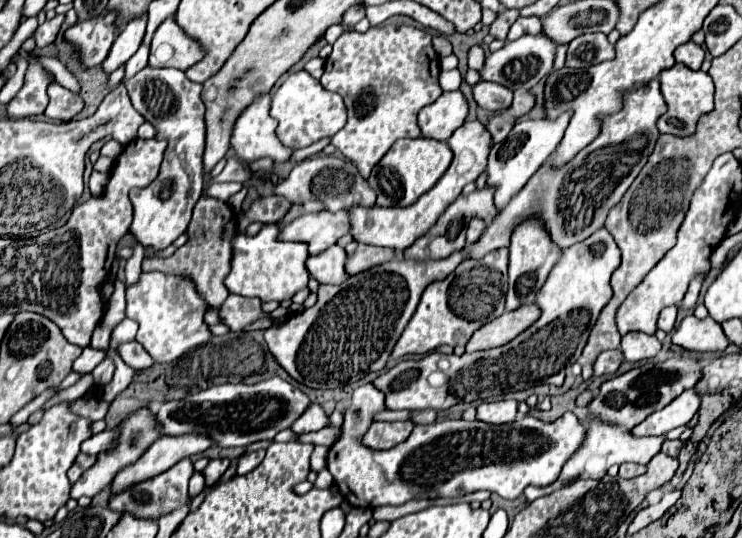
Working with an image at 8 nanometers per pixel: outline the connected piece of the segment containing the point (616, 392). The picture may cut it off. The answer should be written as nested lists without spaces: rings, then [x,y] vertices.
[[[669,358],[659,364],[637,366],[621,376],[615,376],[615,378],[603,382],[599,388],[599,394],[589,402],[587,410],[589,410],[589,416],[593,416],[593,418],[601,418],[603,422],[609,422],[613,426],[631,430],[635,424],[643,422],[653,410],[661,410],[661,406],[667,406],[683,390],[693,388],[699,378],[701,378],[701,368],[697,366],[697,362],[693,358],[681,358],[681,360]]]

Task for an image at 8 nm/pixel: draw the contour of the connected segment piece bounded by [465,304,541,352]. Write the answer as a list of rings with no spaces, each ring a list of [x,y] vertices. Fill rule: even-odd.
[[[533,304],[533,306],[523,306],[521,310],[513,310],[513,312],[505,312],[499,318],[495,318],[493,322],[487,322],[485,326],[481,326],[481,330],[477,330],[471,340],[467,342],[467,352],[477,352],[477,350],[487,350],[487,348],[495,348],[495,346],[503,346],[507,342],[511,342],[517,334],[521,334],[525,328],[529,328],[537,318],[539,318],[541,310]]]

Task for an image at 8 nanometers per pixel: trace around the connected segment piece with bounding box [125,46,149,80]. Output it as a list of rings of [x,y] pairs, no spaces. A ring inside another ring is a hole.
[[[141,46],[125,64],[125,80],[131,78],[133,74],[137,74],[139,70],[143,70],[147,66],[147,56],[149,56],[149,48]]]

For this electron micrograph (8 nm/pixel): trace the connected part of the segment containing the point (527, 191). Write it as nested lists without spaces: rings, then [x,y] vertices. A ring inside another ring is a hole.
[[[651,80],[641,90],[627,94],[623,108],[603,120],[601,134],[589,146],[585,146],[559,170],[549,170],[549,164],[545,162],[523,186],[523,190],[501,210],[501,214],[487,224],[481,238],[463,248],[465,254],[469,254],[469,258],[483,258],[491,250],[509,246],[511,230],[529,214],[537,214],[539,210],[553,236],[553,242],[561,248],[569,248],[603,228],[609,210],[623,198],[631,182],[645,166],[647,156],[653,152],[659,136],[655,122],[665,110],[667,106],[659,92],[659,80]]]

